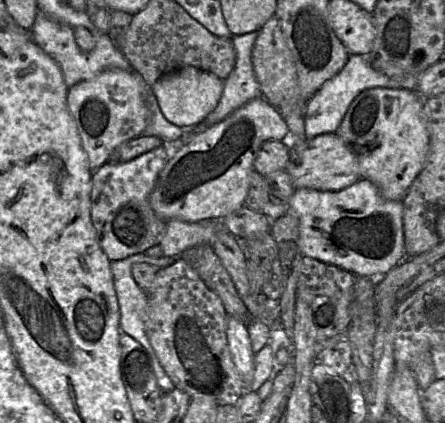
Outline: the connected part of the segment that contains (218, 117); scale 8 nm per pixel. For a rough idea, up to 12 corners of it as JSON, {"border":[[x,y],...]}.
{"border":[[257,32],[232,36],[236,62],[216,108],[181,141],[261,97],[252,65]]}

